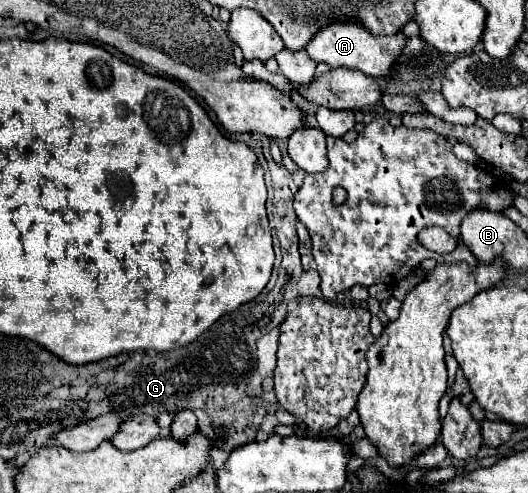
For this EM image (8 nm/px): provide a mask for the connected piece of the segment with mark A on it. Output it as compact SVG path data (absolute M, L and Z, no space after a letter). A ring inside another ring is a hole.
M337 19L319 33L313 35L311 43L305 45L305 51L315 63L327 63L329 67L347 67L359 69L373 79L387 79L393 75L393 65L405 47L405 35L395 33L389 37L375 37L357 19Z

